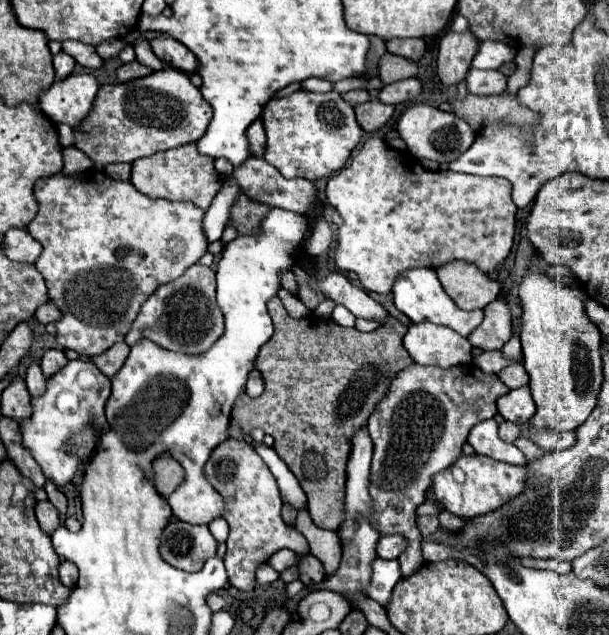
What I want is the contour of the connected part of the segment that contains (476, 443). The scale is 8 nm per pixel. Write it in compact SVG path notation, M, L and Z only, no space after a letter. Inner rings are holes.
M486 419L472 427L468 435L468 443L474 447L478 455L492 457L496 461L504 461L510 465L526 465L526 455L512 443L506 443L498 437L498 423L494 419Z

